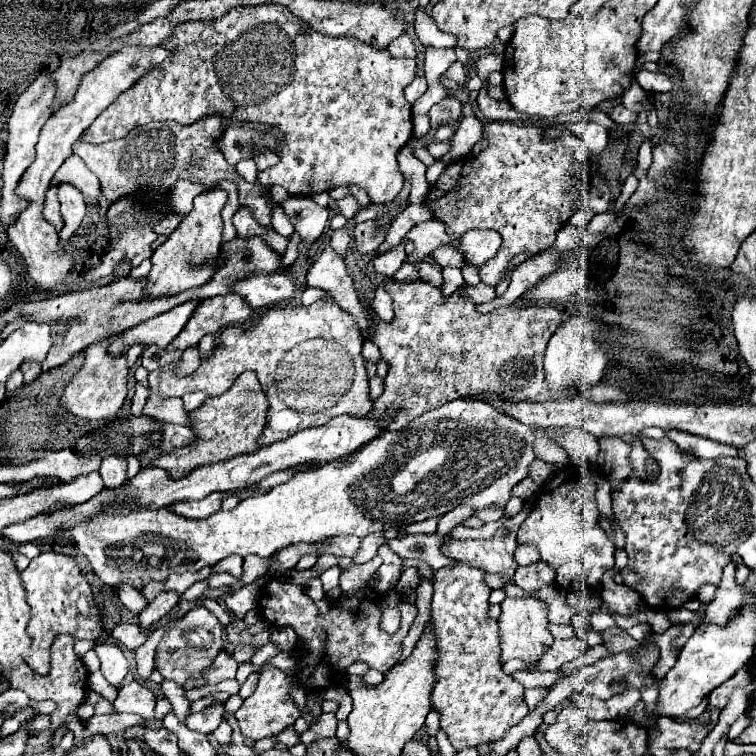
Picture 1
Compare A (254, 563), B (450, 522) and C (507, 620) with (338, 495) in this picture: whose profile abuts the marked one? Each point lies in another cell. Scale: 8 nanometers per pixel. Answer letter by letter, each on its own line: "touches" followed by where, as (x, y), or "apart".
A: touches (258, 555)
B: touches (458, 506)
C: apart

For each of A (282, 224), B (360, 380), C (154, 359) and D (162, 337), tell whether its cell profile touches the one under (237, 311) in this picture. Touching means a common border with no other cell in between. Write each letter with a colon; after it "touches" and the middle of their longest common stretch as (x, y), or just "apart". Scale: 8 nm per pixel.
A: apart
B: touches (231, 325)
C: touches (175, 349)
D: touches (184, 326)

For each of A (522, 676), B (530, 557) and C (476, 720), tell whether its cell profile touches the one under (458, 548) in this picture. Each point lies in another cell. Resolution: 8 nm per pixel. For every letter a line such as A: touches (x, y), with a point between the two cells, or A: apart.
A: apart
B: touches (514, 557)
C: touches (470, 564)

